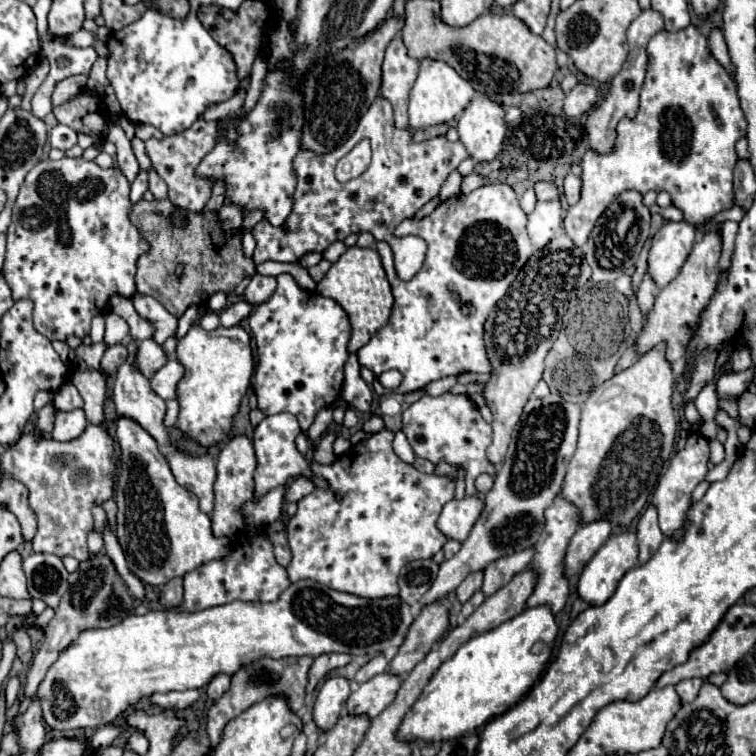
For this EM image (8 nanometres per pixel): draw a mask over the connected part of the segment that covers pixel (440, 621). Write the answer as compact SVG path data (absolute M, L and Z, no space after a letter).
M443 599L425 605L419 617L413 621L403 645L391 661L391 673L403 675L409 673L431 649L435 641L439 641L449 629L449 607Z

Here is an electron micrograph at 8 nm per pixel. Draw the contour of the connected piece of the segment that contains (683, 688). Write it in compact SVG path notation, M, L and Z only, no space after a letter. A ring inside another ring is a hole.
M685 679L685 681L677 683L675 689L677 689L681 701L683 701L683 703L691 703L691 701L697 697L703 681L705 681L705 679Z

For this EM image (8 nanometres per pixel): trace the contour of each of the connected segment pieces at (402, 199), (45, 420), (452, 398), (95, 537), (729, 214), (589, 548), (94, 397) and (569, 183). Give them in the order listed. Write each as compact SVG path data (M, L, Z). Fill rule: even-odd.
M379 97L361 117L357 131L343 145L323 155L311 153L307 149L299 151L299 157L295 157L297 187L293 211L289 219L277 229L271 229L267 219L253 227L257 241L253 259L255 263L299 261L305 253L323 253L335 239L343 241L347 235L363 231L373 233L377 241L387 241L401 221L411 219L427 201L439 195L447 175L467 157L471 155L461 141L451 143L445 137L435 137L423 143L413 143L409 131L397 129L393 125L391 103ZM365 137L371 139L373 147L371 165L357 179L339 183L333 175L335 161L339 161L353 149L357 141Z
M47 403L43 409L37 411L37 419L35 419L35 429L39 429L39 433L43 435L51 435L53 431L53 425L55 425L55 405L53 403Z
M443 393L439 397L431 397L431 395L423 395L419 401L415 401L413 405L409 405L405 411L403 411L403 433L407 435L413 451L417 457L423 457L427 461L431 461L433 465L441 463L441 461L447 461L449 465L453 467L459 467L463 465L465 469L465 495L471 497L475 495L475 477L481 475L481 473L489 473L489 475L495 475L495 465L491 461L487 461L487 447L491 445L491 425L483 421L477 405L471 401L469 395L453 395L453 393Z
M93 529L93 531L87 535L87 541L89 541L89 553L91 553L91 555L95 555L95 553L99 553L99 551L103 549L103 537L101 537L99 531Z
M731 207L731 209L727 209L727 211L723 211L723 213L719 213L719 215L715 215L713 219L715 221L727 221L727 219L731 219L731 221L741 221L745 217L745 211L743 209L739 209L739 207Z
M591 521L587 525L581 525L567 547L567 555L565 555L567 577L581 573L581 569L597 553L597 549L609 539L611 533L613 533L611 521Z
M83 371L83 373L75 373L71 383L77 387L79 395L85 401L85 415L87 421L91 425L101 425L103 423L103 401L107 395L107 387L105 387L105 377L103 373L97 371Z
M567 175L565 183L563 183L563 195L567 199L569 205L575 205L579 201L579 193L581 193L581 181L575 175Z

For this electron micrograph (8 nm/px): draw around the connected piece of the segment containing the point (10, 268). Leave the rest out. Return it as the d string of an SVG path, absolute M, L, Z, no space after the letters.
M63 157L59 161L43 159L27 173L13 207L3 275L7 277L7 285L11 285L15 301L33 301L35 331L49 341L67 341L67 337L83 339L89 335L91 319L105 311L113 295L133 297L137 259L147 253L149 245L131 223L129 211L129 181L119 167L103 169L83 157Z

